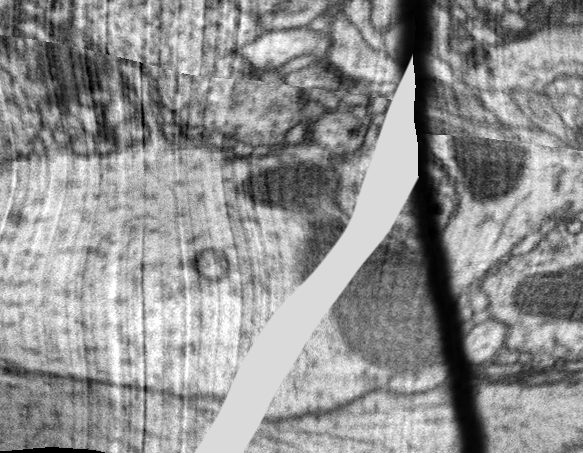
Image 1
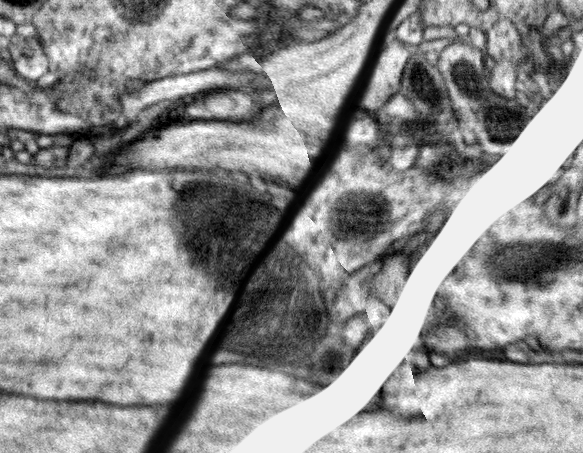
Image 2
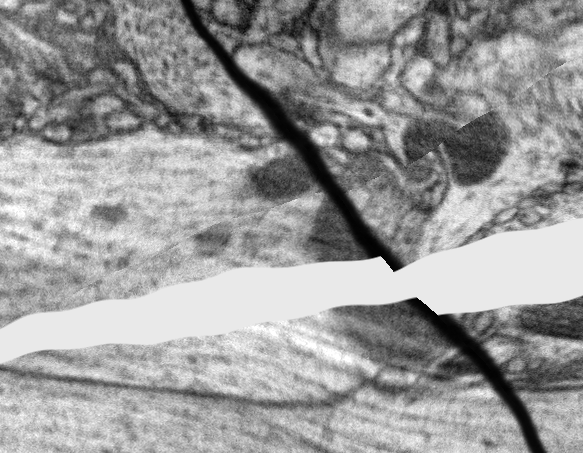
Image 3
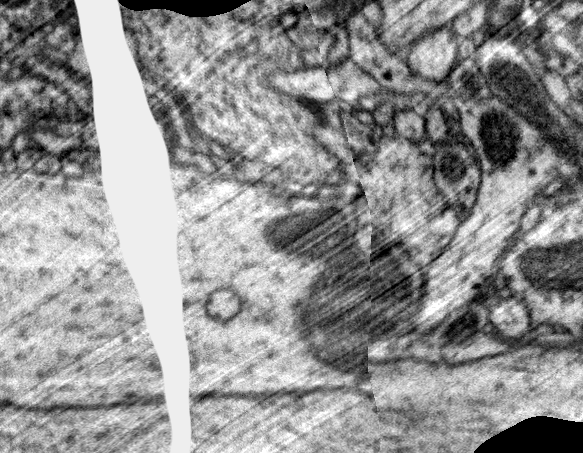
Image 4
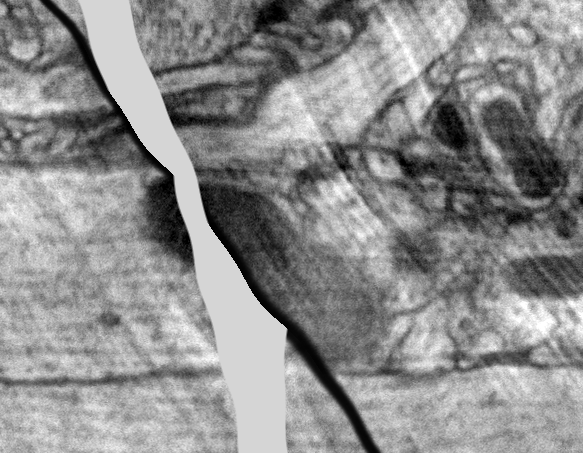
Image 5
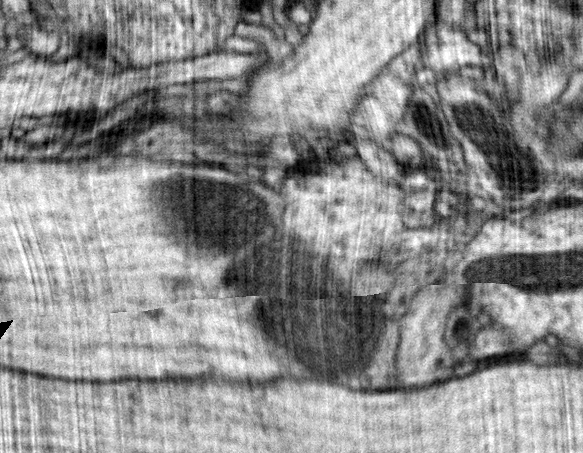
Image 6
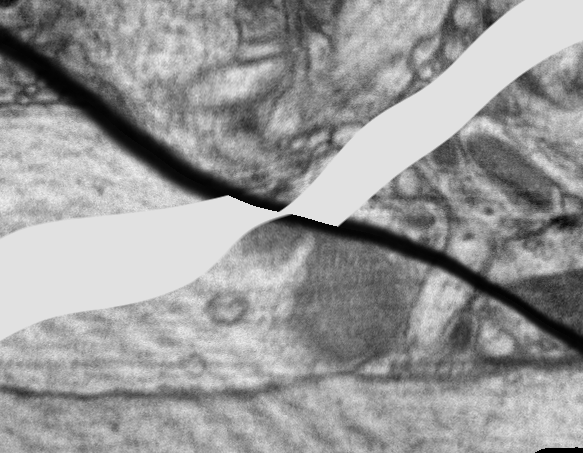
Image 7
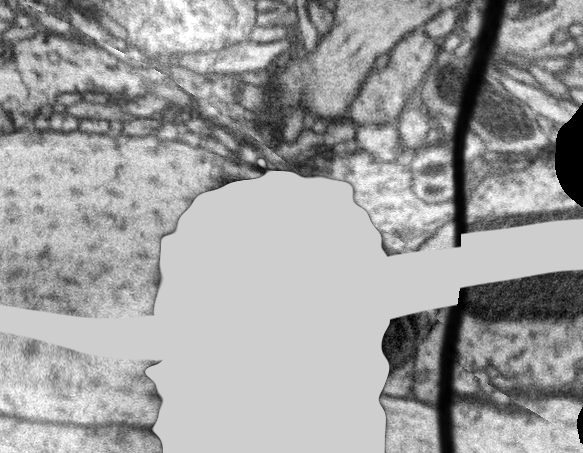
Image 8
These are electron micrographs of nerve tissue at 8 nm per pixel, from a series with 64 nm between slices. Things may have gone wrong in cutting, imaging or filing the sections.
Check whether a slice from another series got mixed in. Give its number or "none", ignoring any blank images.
none

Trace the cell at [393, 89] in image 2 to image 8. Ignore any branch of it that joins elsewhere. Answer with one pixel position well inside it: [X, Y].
[383, 95]

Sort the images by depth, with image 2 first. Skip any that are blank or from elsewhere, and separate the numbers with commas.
2, 5, 6, 8, 7, 4, 1, 3

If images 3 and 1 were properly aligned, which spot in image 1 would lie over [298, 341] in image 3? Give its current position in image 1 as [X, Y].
[314, 351]

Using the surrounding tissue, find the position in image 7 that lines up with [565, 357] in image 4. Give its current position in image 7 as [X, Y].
[556, 378]

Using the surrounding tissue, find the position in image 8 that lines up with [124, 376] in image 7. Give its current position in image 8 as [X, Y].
[123, 406]

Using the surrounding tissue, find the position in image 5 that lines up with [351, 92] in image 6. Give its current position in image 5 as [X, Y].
[379, 99]

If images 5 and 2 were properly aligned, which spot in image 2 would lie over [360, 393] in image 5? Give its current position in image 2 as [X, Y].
[357, 429]

